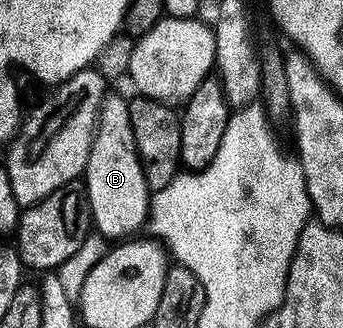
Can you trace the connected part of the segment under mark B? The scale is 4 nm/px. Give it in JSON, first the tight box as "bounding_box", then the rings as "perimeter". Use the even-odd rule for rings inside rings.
{"bounding_box":[83,92,151,239],"perimeter":[[[113,92],[106,93],[99,108],[97,130],[83,175],[83,189],[89,203],[92,229],[105,239],[128,239],[140,231],[137,230],[140,226],[142,229],[146,225],[151,191],[143,176],[137,145],[133,143],[129,102]]]}

